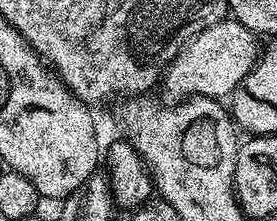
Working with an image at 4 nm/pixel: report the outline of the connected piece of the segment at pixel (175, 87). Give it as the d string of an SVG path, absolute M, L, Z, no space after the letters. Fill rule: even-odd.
M234 19L220 21L209 27L176 56L163 74L163 86L173 99L200 96L214 99L226 98L232 94L239 82L253 70L260 56L261 45L258 36Z

